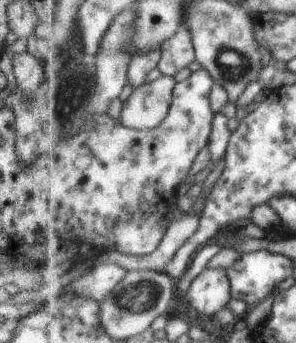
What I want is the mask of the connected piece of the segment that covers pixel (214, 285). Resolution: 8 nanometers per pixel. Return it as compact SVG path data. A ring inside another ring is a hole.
M206 268L192 282L187 302L200 317L209 319L220 310L224 310L231 299L231 284L227 269Z

